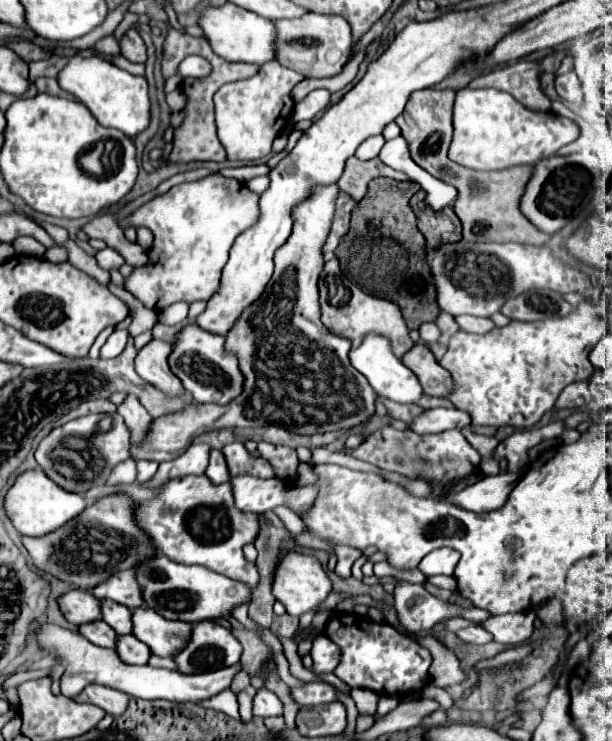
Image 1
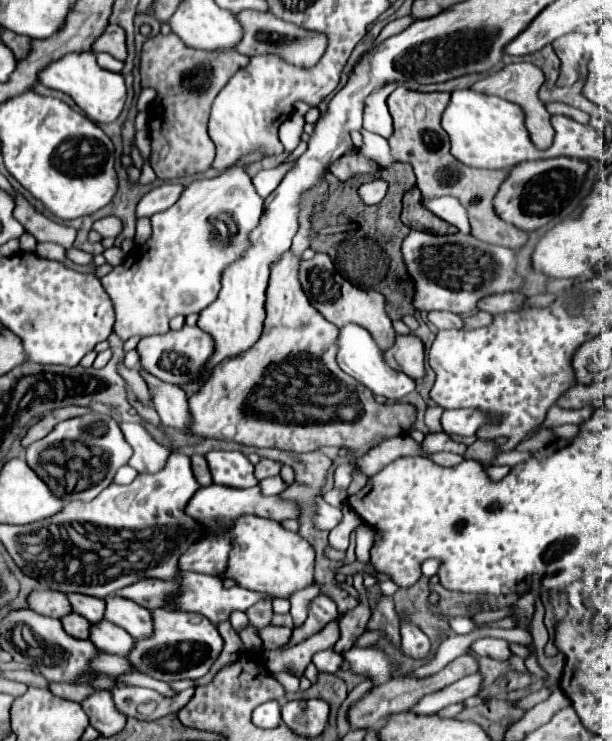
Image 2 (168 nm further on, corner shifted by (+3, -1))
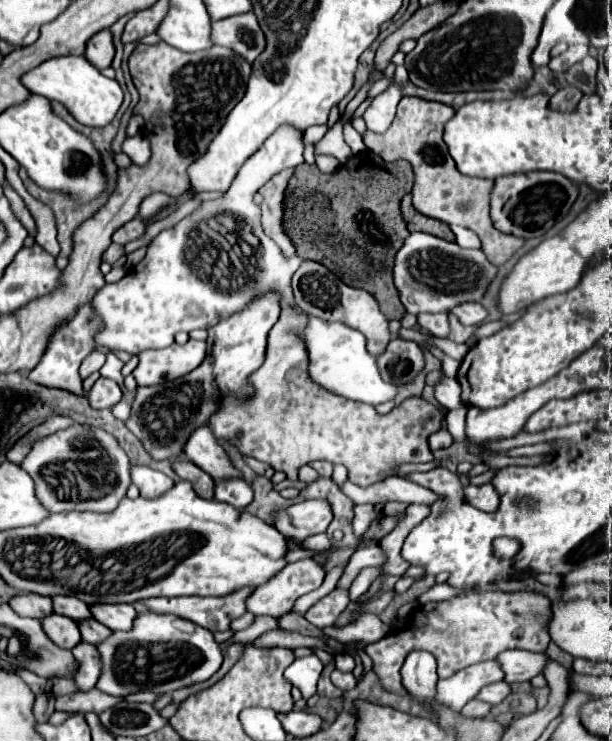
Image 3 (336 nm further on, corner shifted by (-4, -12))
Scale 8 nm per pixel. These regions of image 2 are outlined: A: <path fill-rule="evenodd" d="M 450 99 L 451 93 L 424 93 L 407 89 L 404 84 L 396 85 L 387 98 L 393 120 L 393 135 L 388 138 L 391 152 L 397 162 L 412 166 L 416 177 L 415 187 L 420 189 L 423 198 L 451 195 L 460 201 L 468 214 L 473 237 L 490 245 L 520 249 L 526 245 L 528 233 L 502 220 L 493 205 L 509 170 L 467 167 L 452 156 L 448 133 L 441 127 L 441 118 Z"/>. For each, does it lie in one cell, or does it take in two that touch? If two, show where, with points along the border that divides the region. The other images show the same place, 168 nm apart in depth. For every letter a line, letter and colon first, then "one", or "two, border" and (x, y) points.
A: one

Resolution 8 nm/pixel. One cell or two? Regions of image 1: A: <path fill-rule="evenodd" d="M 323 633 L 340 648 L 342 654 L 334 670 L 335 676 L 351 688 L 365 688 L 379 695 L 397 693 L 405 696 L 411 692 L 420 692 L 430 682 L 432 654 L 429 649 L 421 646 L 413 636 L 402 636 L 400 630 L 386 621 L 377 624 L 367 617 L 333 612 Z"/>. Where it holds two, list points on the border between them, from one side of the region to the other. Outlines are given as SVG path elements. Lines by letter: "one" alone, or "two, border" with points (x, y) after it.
A: one

